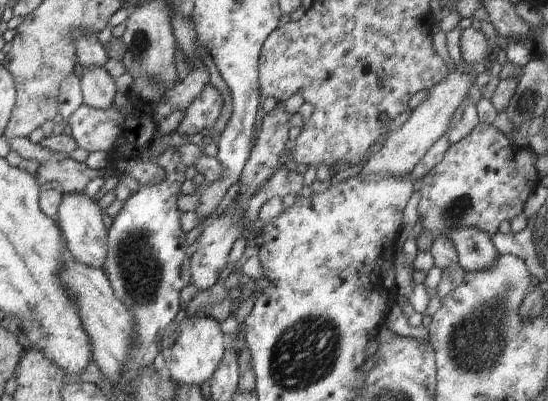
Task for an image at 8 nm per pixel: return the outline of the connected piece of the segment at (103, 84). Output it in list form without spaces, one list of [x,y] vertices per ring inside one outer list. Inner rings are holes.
[[[87,67],[81,75],[83,102],[99,111],[115,104],[116,81],[104,67]]]

